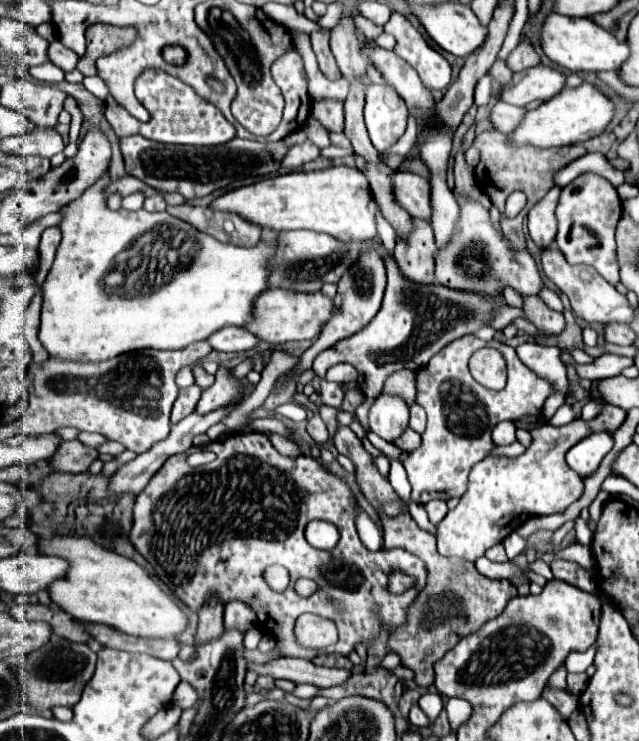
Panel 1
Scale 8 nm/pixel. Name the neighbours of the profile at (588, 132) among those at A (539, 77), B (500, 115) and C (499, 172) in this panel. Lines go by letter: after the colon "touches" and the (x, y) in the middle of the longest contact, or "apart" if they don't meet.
A: touches (552, 96)
B: touches (518, 124)
C: touches (541, 147)

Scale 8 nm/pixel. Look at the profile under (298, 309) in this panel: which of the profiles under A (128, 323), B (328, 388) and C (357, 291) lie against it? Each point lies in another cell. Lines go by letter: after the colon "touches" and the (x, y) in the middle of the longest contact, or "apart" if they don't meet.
A: touches (253, 305)
B: apart
C: touches (331, 316)

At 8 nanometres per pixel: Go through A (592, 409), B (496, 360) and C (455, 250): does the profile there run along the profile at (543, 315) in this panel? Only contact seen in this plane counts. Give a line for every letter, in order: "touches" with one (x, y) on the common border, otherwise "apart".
A: apart
B: apart
C: touches (530, 294)

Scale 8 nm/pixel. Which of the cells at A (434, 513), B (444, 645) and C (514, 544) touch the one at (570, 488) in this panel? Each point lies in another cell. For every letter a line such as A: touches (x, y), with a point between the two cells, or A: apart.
A: touches (442, 518)
B: touches (448, 556)
C: touches (507, 536)

